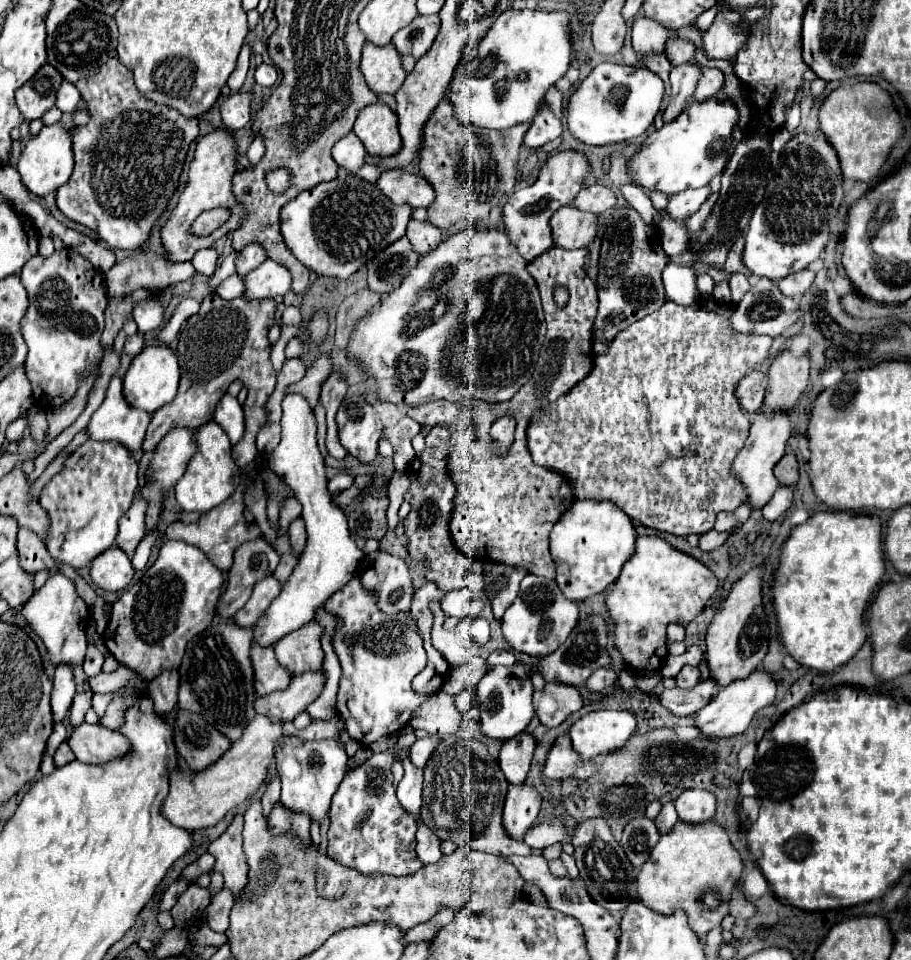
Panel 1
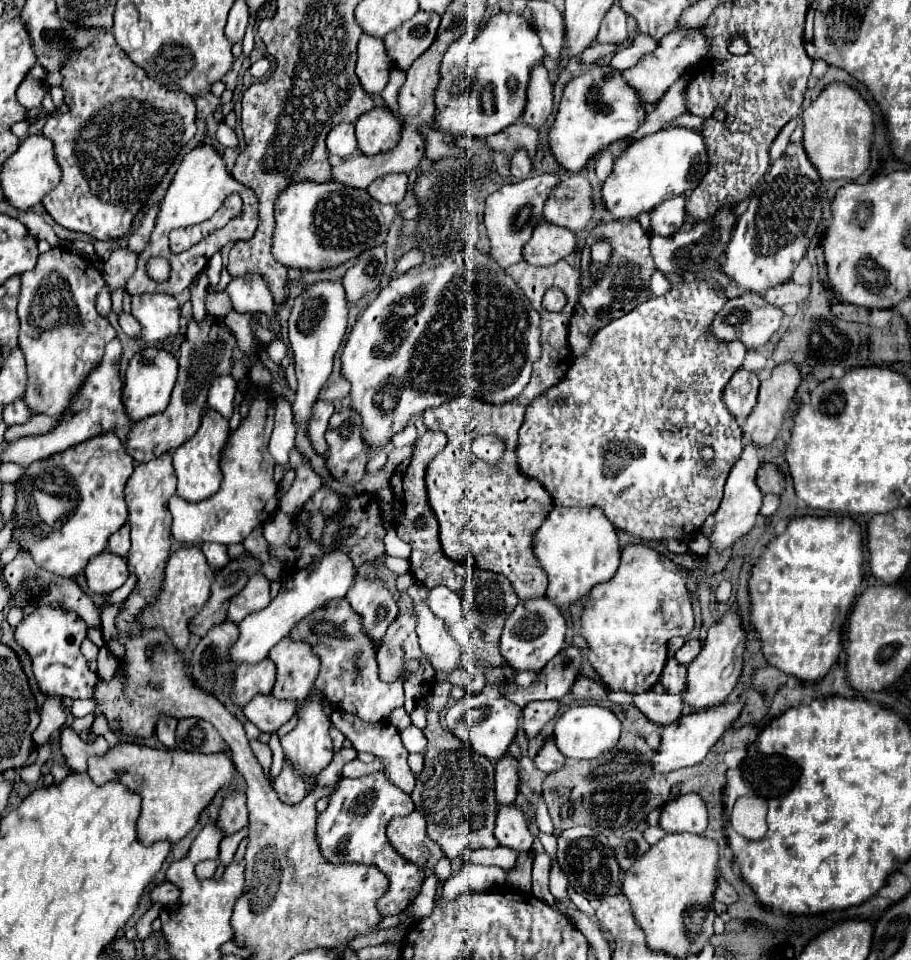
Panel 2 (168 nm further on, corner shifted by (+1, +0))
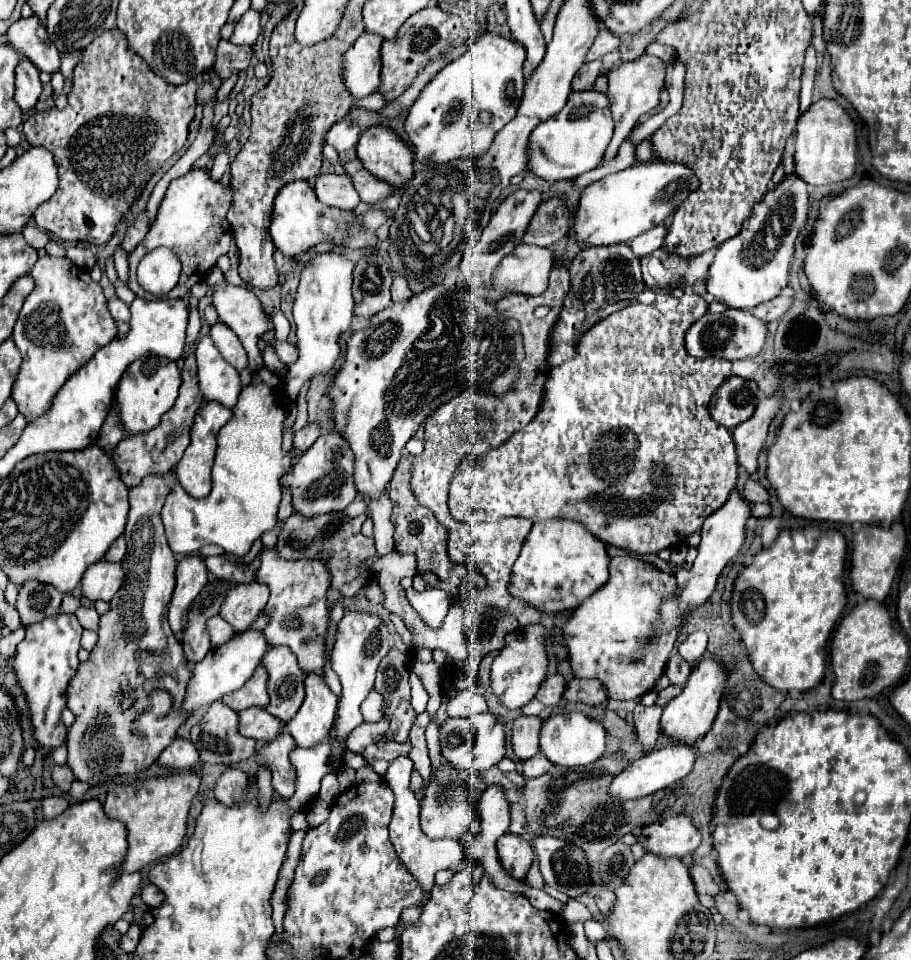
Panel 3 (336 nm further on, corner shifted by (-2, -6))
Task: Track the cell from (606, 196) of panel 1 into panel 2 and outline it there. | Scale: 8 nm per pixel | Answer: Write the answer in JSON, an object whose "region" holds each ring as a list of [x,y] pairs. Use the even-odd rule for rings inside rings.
{"region":[[[571,175],[565,177],[551,193],[549,201],[545,203],[543,219],[573,231],[581,231],[591,221],[593,211],[595,203],[591,183],[579,175]]]}

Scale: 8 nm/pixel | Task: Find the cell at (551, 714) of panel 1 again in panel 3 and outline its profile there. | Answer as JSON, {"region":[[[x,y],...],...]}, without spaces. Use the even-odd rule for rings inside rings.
{"region":[[[520,715],[514,721],[514,727],[512,727],[512,749],[514,749],[514,755],[518,759],[526,761],[528,757],[540,753],[540,745],[538,745],[540,727],[542,727],[542,721],[538,717]]]}

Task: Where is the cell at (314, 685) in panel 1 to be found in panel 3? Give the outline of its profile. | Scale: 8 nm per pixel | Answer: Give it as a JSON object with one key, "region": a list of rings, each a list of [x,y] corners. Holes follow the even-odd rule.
{"region":[[[250,707],[238,713],[238,733],[256,741],[272,741],[282,731],[282,723],[262,707]]]}

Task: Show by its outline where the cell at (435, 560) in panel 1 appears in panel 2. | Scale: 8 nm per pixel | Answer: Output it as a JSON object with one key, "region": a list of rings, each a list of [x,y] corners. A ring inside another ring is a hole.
{"region":[[[427,431],[423,437],[417,439],[415,451],[409,463],[401,465],[393,477],[391,477],[391,489],[395,495],[395,505],[401,507],[403,515],[399,519],[399,525],[395,521],[397,533],[403,541],[407,541],[413,547],[413,555],[409,557],[411,563],[411,573],[419,585],[425,585],[429,589],[445,585],[457,593],[463,591],[465,583],[469,581],[469,569],[457,561],[449,561],[449,557],[443,553],[441,543],[439,543],[439,523],[435,519],[433,509],[427,503],[427,489],[425,489],[425,471],[433,455],[437,455],[443,449],[443,433],[439,431]]]}

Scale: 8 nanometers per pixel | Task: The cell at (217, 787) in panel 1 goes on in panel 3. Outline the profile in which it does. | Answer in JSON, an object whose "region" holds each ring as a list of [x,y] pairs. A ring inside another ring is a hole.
{"region":[[[168,775],[160,779],[146,779],[138,785],[128,785],[128,791],[110,791],[104,803],[104,813],[126,825],[128,853],[120,865],[122,873],[142,871],[146,865],[172,855],[186,835],[186,815],[196,795],[200,779],[196,775]]]}

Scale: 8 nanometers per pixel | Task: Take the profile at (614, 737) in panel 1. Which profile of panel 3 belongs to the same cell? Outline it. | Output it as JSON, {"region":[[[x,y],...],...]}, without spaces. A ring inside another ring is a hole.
{"region":[[[570,711],[570,713],[558,713],[550,715],[542,723],[540,731],[540,751],[548,757],[550,763],[562,765],[562,767],[582,767],[602,757],[606,747],[606,731],[600,721],[588,719],[582,713]]]}

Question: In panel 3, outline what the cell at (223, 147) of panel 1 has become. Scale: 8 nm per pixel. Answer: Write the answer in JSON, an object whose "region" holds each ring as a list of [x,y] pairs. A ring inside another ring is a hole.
{"region":[[[192,169],[168,185],[150,231],[128,257],[130,263],[128,287],[136,293],[136,297],[148,299],[148,293],[144,293],[136,281],[136,265],[146,253],[150,253],[156,247],[172,249],[182,263],[180,283],[168,293],[168,297],[184,297],[194,283],[204,279],[204,273],[214,265],[214,257],[218,259],[220,255],[228,253],[232,241],[232,227],[226,219],[226,211],[230,207],[230,201],[232,201],[232,189],[212,181],[208,171],[204,169]]]}

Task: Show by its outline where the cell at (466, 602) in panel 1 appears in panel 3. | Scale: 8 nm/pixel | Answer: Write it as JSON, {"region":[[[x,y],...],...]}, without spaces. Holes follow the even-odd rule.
{"region":[[[408,589],[408,601],[420,617],[420,621],[434,631],[440,627],[440,621],[450,609],[450,595],[442,589]]]}

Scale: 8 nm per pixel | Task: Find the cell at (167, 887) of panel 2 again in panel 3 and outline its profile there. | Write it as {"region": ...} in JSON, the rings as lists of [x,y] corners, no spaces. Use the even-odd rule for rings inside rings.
{"region":[[[152,883],[150,885],[144,885],[140,889],[140,899],[144,901],[146,907],[158,907],[162,903],[162,897],[164,895],[160,895],[160,889],[156,889]]]}

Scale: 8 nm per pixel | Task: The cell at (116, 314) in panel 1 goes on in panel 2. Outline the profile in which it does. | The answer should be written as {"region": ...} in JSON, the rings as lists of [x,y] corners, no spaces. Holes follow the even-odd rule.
{"region":[[[127,247],[111,251],[107,261],[103,263],[103,279],[105,279],[107,287],[111,289],[111,293],[121,287],[125,289],[127,281],[135,273],[135,261],[137,261],[137,257],[133,253],[129,253]]]}

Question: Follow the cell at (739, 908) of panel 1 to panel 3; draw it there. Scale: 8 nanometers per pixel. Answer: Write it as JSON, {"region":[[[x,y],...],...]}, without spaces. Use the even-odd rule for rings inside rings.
{"region":[[[696,863],[690,865],[690,875],[692,875],[692,883],[696,885],[698,893],[706,893],[706,895],[716,895],[716,883],[712,883],[712,877],[708,875],[708,871]]]}

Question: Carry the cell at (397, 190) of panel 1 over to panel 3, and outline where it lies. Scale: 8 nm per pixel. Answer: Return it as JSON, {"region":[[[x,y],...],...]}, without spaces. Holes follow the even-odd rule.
{"region":[[[358,159],[344,161],[344,173],[352,179],[352,185],[364,203],[378,203],[390,197],[392,193],[392,187],[388,187],[386,183],[378,181],[372,173],[368,173]]]}

